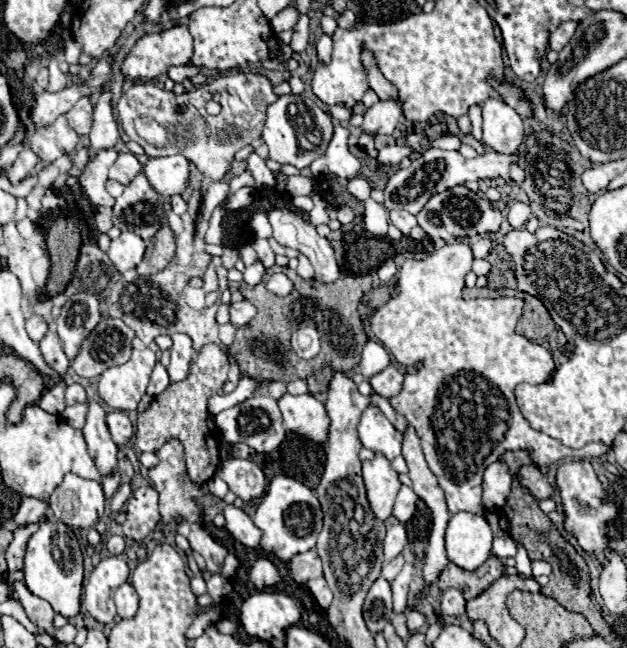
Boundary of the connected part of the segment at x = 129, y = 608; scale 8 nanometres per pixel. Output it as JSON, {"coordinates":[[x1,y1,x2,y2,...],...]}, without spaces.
{"coordinates":[[124,583,116,595,114,595,114,601,116,601,116,609,118,609,118,617,120,619,132,619,138,611,138,595,134,591,134,587,130,583]]}

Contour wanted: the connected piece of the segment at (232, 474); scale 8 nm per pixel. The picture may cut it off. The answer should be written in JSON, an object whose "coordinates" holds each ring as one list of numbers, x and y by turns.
{"coordinates":[[226,459,220,463,216,475,222,477,230,491,234,491,244,501,260,497,266,489,266,477,262,469,248,459]]}

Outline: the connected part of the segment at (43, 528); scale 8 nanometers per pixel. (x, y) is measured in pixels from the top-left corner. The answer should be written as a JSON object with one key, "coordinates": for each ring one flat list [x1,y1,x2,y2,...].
{"coordinates":[[44,521,32,535,24,561,24,583,28,591,52,605,56,613,70,619,80,613,82,595,82,551,72,529,60,521]]}

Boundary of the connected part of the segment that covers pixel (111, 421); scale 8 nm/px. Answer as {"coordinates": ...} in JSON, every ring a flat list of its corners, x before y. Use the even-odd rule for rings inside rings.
{"coordinates":[[112,411,112,413,108,413,106,423,108,423,108,429,110,429,112,439,114,439,116,445,126,445,132,439,134,427,132,427,130,417,124,411]]}

